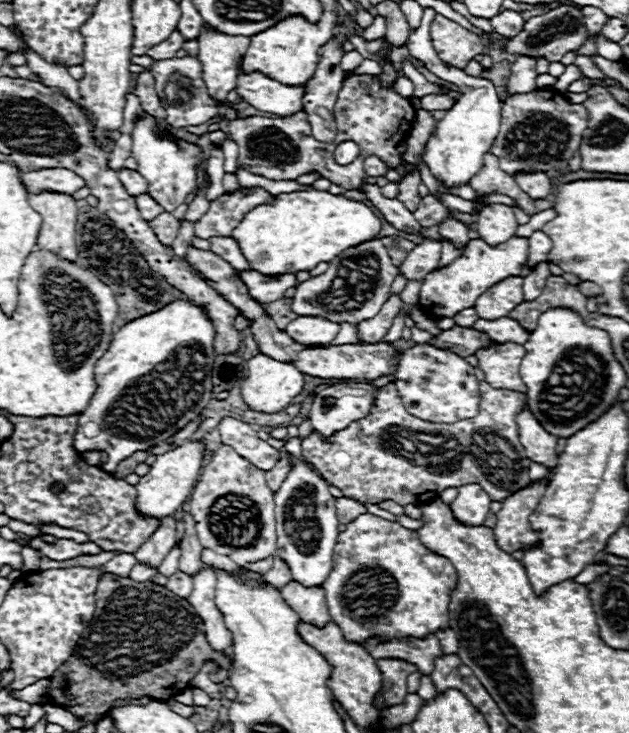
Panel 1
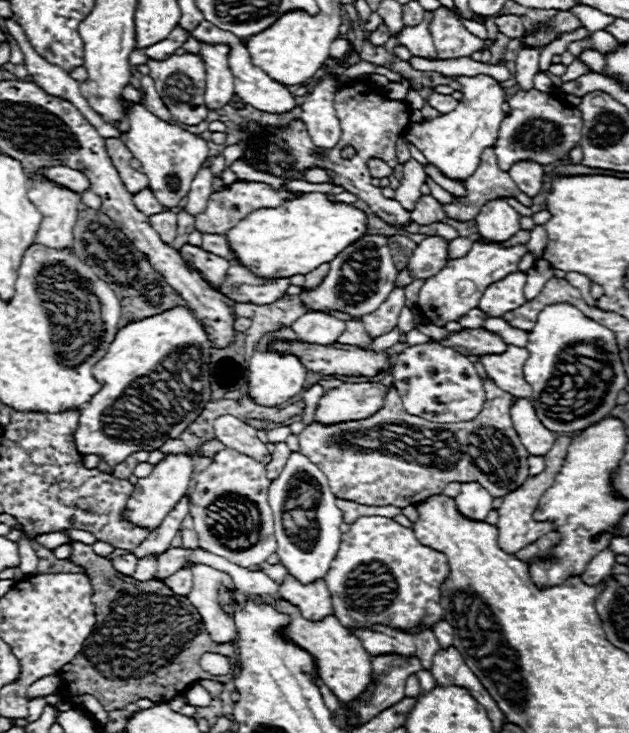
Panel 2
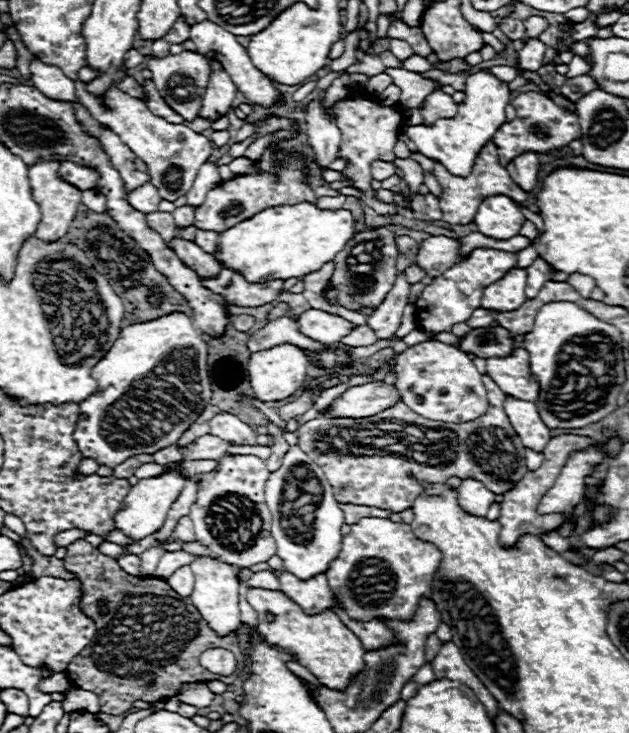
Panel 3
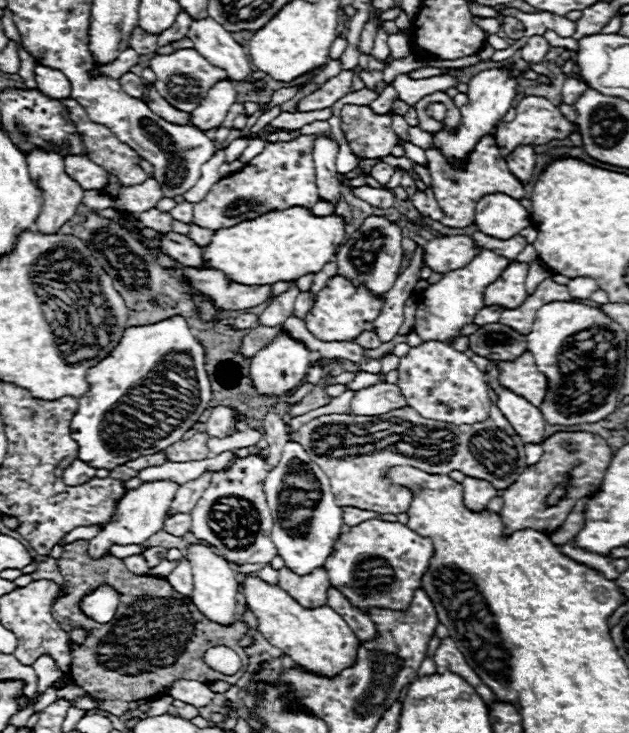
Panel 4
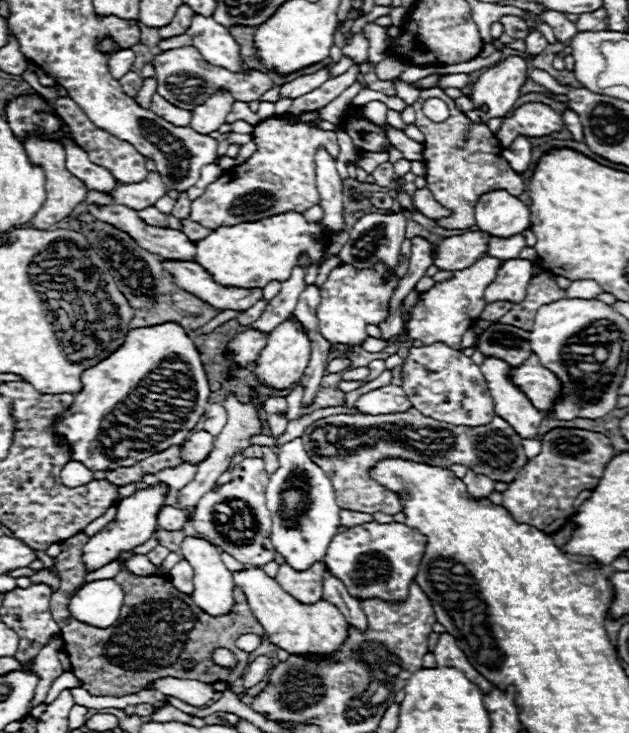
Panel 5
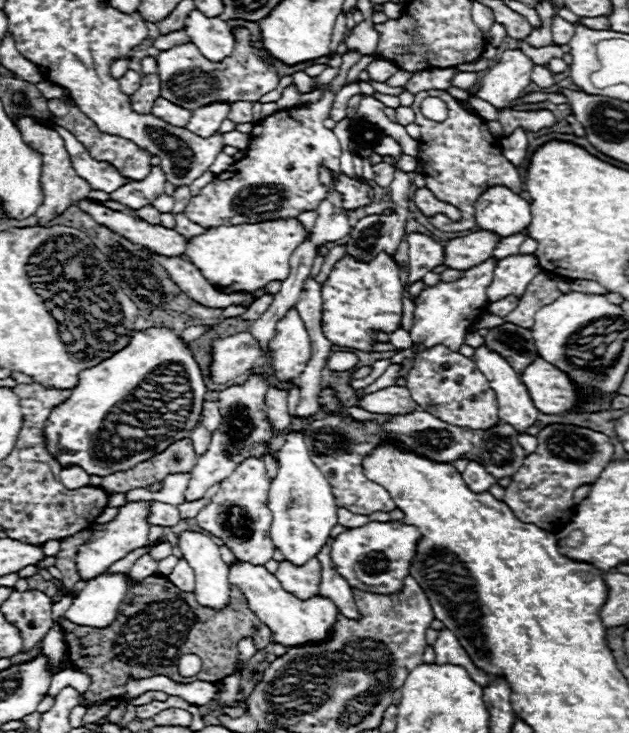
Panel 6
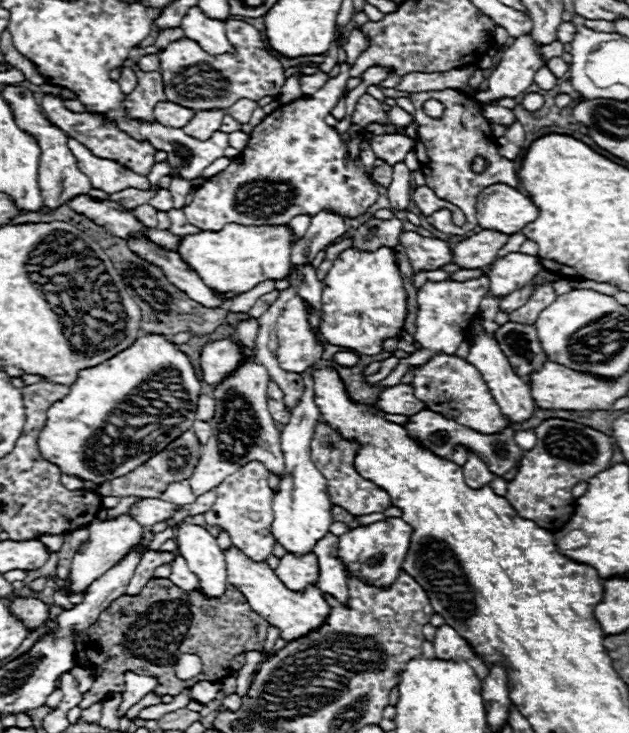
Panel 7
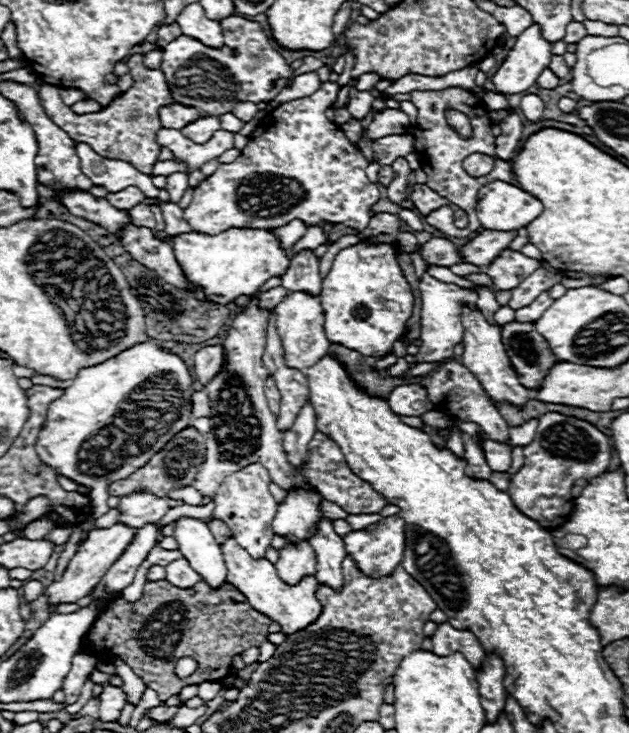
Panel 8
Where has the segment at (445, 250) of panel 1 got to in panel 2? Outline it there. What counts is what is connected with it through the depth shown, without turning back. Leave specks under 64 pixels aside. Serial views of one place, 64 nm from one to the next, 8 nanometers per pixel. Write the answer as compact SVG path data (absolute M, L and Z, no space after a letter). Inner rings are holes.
M472 234L472 236L468 236L468 238L454 238L454 240L448 240L448 256L450 256L450 260L466 256L474 240L482 240L482 236L480 236L480 234Z

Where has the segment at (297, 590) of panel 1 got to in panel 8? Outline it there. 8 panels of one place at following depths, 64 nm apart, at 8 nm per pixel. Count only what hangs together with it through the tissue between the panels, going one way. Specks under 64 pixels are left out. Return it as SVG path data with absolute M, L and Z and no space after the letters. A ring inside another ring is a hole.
M302 542L302 546L284 546L280 550L280 558L276 562L276 572L284 582L290 586L298 584L304 576L316 574L316 554L308 542Z

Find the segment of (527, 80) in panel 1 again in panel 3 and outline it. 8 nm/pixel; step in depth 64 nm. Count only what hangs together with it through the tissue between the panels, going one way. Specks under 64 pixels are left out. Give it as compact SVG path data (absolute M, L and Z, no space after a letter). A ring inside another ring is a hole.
M528 40L524 44L524 48L518 52L518 68L520 70L528 70L528 72L536 72L542 66L542 58L544 58L544 50L546 46L540 40Z

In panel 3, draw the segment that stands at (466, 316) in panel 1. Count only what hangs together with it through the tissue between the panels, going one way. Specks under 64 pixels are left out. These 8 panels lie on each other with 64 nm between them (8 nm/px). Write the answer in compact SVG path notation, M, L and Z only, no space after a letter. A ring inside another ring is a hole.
M478 308L478 310L474 310L474 314L472 314L472 316L470 316L470 320L466 322L466 326L470 326L470 328L488 328L488 326L492 324L494 316L496 316L494 312Z

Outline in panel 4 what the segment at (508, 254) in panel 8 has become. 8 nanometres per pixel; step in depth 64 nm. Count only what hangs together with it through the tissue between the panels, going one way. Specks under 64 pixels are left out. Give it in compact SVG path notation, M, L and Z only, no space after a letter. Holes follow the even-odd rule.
M512 262L498 282L492 282L484 292L484 306L502 306L502 308L518 308L526 298L526 276L528 276L528 264Z

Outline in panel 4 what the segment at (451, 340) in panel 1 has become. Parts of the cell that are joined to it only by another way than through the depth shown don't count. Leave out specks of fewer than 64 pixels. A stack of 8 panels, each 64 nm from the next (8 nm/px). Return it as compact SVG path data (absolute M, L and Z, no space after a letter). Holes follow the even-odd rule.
M498 322L470 334L468 348L488 360L514 360L526 350L526 336Z

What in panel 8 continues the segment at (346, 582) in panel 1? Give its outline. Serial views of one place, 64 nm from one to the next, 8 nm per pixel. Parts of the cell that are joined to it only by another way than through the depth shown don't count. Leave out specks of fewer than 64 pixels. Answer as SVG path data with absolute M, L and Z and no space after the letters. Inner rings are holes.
M388 516L364 530L354 530L342 536L346 554L352 556L358 570L370 578L386 578L394 572L394 568L402 562L404 556L404 520L400 516Z

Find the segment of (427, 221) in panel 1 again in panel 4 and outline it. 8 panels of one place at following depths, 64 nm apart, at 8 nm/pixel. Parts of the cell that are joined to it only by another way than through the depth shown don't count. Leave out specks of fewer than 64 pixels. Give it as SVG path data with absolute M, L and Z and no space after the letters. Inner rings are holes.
M426 188L424 192L414 192L410 200L412 200L414 208L416 208L424 218L442 220L444 212L442 212L442 208L438 206L438 202L436 202L436 198L434 198L434 194L432 194L430 188Z

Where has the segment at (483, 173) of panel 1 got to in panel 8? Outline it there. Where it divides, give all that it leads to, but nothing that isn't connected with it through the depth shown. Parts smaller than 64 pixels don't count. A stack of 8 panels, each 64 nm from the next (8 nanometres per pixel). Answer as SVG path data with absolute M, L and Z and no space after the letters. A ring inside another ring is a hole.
M462 88L424 90L424 92L412 92L410 100L418 108L418 120L416 120L416 128L412 130L412 136L414 136L414 148L416 148L416 154L420 158L422 170L428 176L426 186L430 186L442 198L448 198L452 204L460 206L468 214L468 228L462 228L462 230L460 228L442 228L440 232L444 232L448 236L464 238L464 236L480 230L480 222L476 218L476 194L482 188L482 182L484 182L484 186L494 182L494 180L502 180L502 182L508 182L508 184L518 184L516 176L512 172L512 164L506 162L506 160L496 160L492 172L482 176L482 178L470 178L468 172L464 170L462 162L470 154L480 152L480 154L488 154L488 156L496 158L492 120L488 118L488 110L486 110L484 102L478 96L474 96L472 92L462 90ZM448 108L460 110L462 114L466 114L470 118L470 126L472 126L472 136L470 138L462 138L454 128L449 126L446 119L446 110Z

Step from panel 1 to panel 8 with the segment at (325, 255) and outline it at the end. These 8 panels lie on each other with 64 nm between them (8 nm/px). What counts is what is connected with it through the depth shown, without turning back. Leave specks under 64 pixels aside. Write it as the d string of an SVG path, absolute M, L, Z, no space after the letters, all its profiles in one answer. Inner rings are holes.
M228 228L216 236L190 232L172 238L172 246L190 282L204 286L208 298L218 304L228 304L242 294L256 292L268 278L282 276L290 264L286 250L280 248L280 240L272 230Z

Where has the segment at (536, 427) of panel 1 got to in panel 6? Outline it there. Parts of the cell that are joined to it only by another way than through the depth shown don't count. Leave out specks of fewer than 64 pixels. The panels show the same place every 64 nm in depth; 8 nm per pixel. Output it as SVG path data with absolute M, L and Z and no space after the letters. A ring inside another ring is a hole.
M480 346L472 358L474 358L476 366L482 370L482 374L486 376L486 380L490 382L490 388L494 390L494 394L496 394L500 420L504 420L506 424L514 426L514 430L516 430L516 432L526 434L526 432L528 432L528 428L532 428L532 426L536 424L540 410L538 410L538 408L534 408L534 402L532 402L532 398L530 398L530 394L528 394L526 386L522 386L520 376L514 372L514 368L512 368L512 366L510 366L510 364L508 364L508 362L506 362L500 354L496 354L496 352L488 350L486 346Z

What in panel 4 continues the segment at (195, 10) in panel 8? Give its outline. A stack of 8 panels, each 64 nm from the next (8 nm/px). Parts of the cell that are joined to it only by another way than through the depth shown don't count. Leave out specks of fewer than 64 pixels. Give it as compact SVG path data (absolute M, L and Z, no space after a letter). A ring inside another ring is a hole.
M212 18L194 20L188 32L194 48L214 66L226 70L234 82L250 82L252 70L244 48Z

